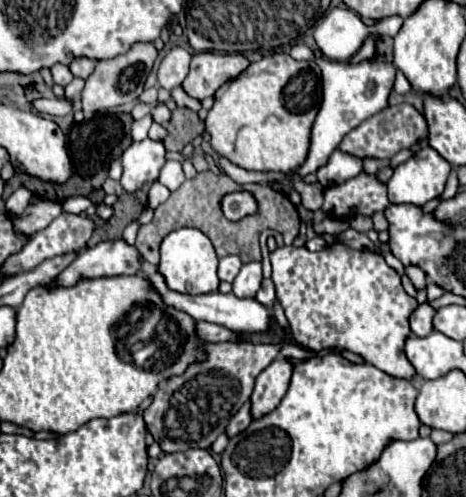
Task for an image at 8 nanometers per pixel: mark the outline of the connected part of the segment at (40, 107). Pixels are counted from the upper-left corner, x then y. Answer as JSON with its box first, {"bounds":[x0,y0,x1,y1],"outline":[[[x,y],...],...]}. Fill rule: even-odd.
{"bounds":[30,99,72,115],"outline":[[[34,99],[30,105],[38,113],[48,113],[48,115],[68,115],[72,113],[72,103],[68,99]]]}

